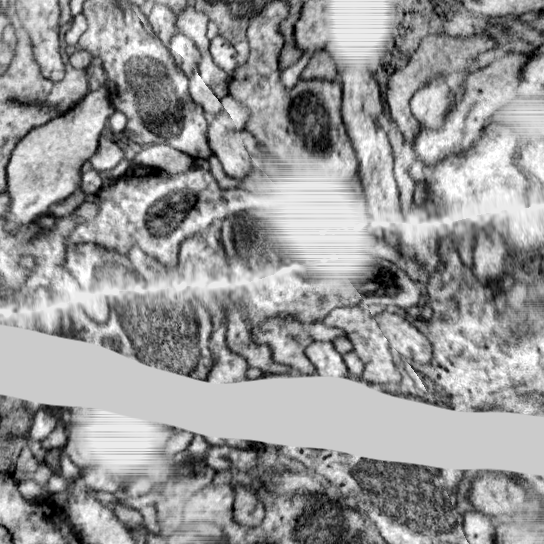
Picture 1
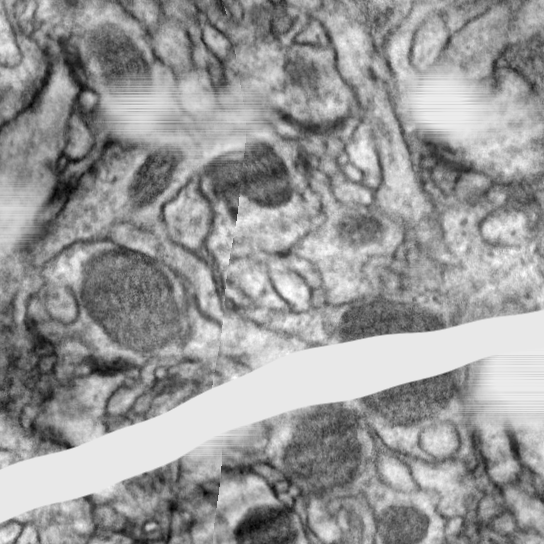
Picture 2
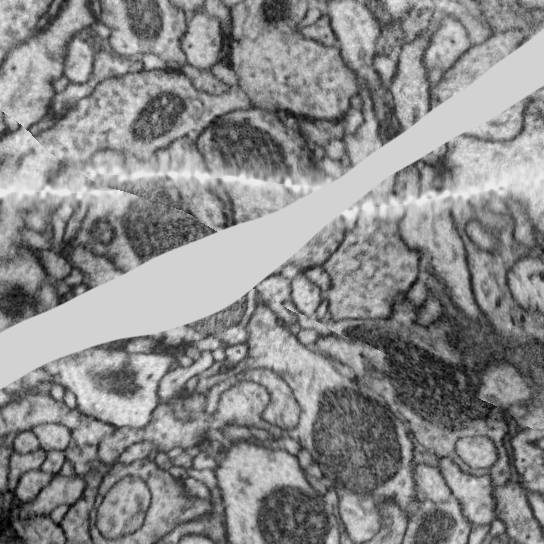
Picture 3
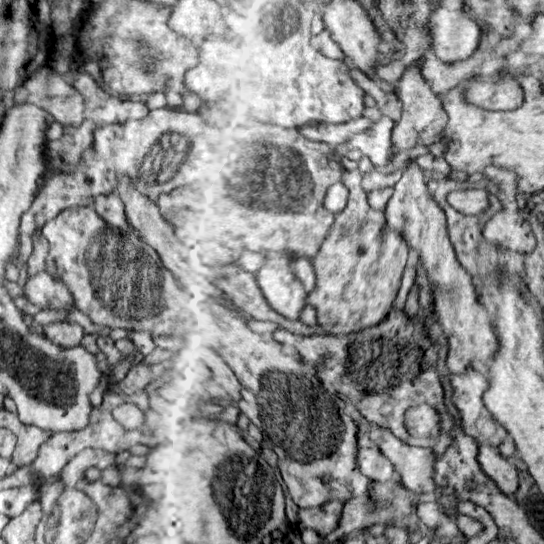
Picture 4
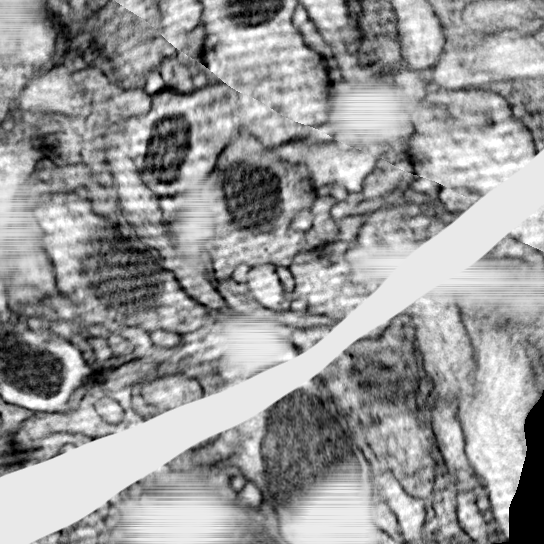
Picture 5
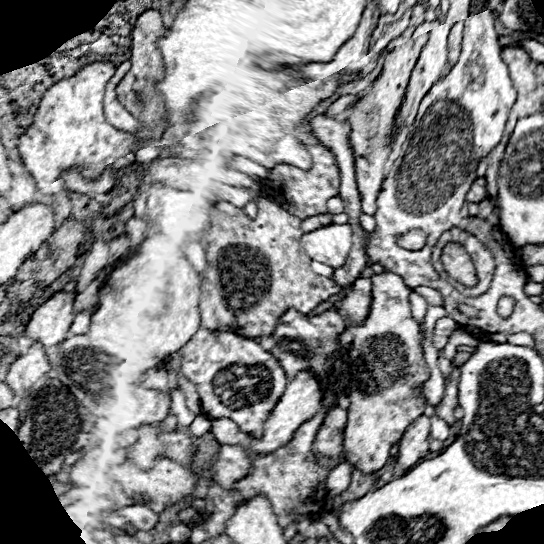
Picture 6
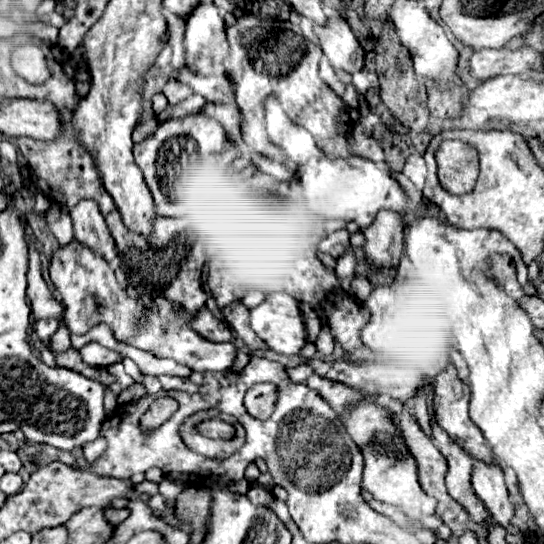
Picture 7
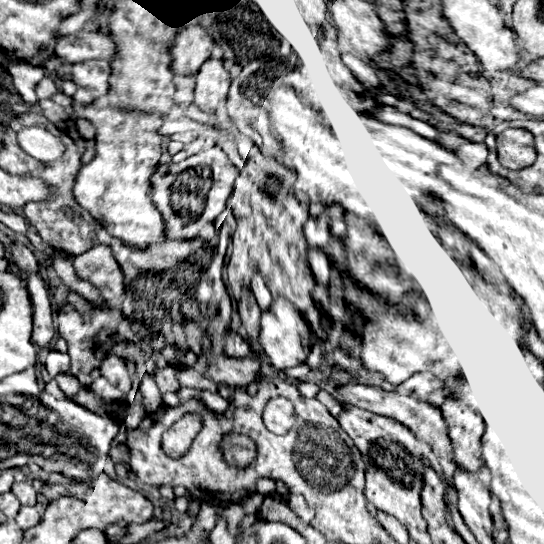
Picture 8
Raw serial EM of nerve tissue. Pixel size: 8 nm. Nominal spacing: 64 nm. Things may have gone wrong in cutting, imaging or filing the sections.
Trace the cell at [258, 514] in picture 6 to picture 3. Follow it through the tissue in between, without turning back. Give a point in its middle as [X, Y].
[78, 57]

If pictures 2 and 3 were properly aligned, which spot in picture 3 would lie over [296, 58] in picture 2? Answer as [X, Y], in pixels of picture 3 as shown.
[300, 51]

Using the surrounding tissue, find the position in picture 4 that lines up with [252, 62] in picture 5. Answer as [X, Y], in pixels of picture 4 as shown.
[280, 78]

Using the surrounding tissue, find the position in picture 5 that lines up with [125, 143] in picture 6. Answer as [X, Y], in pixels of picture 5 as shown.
[452, 200]

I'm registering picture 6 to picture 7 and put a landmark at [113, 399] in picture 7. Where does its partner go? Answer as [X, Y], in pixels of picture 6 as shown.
[472, 347]

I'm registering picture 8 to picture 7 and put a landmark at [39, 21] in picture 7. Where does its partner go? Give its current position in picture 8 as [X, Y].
[38, 100]

